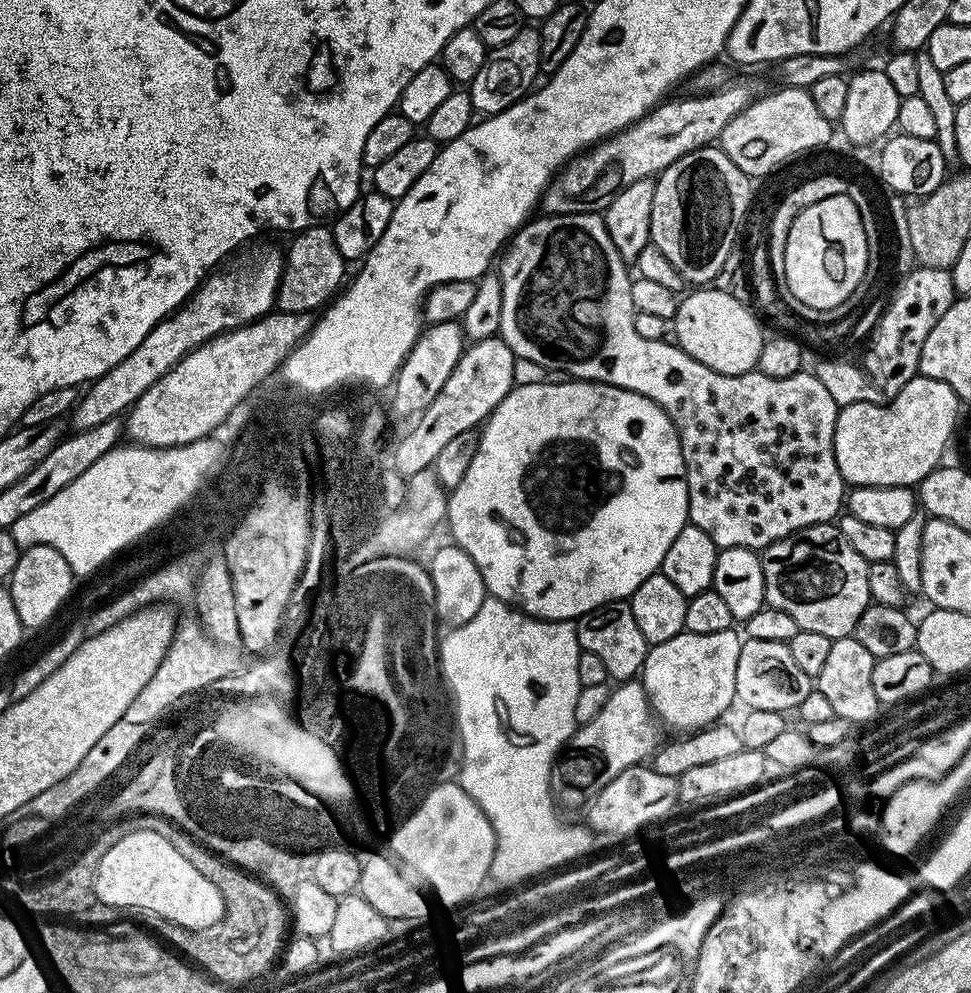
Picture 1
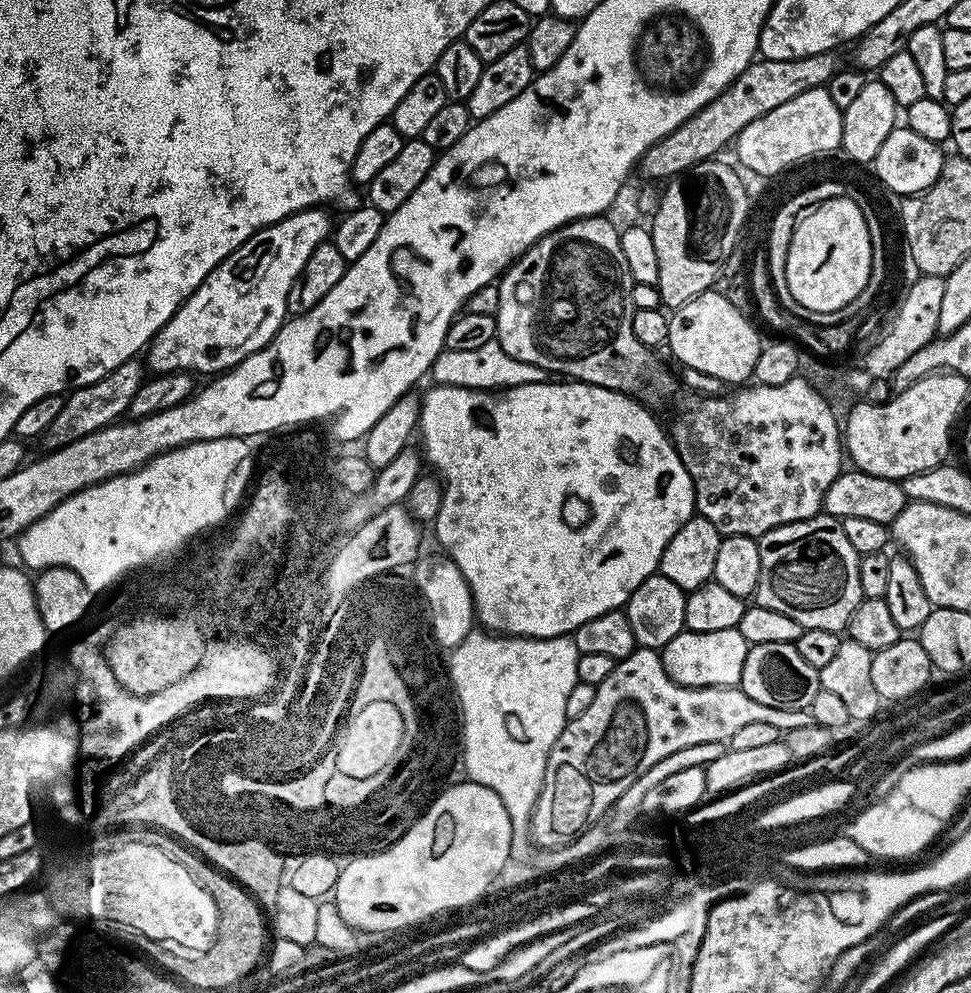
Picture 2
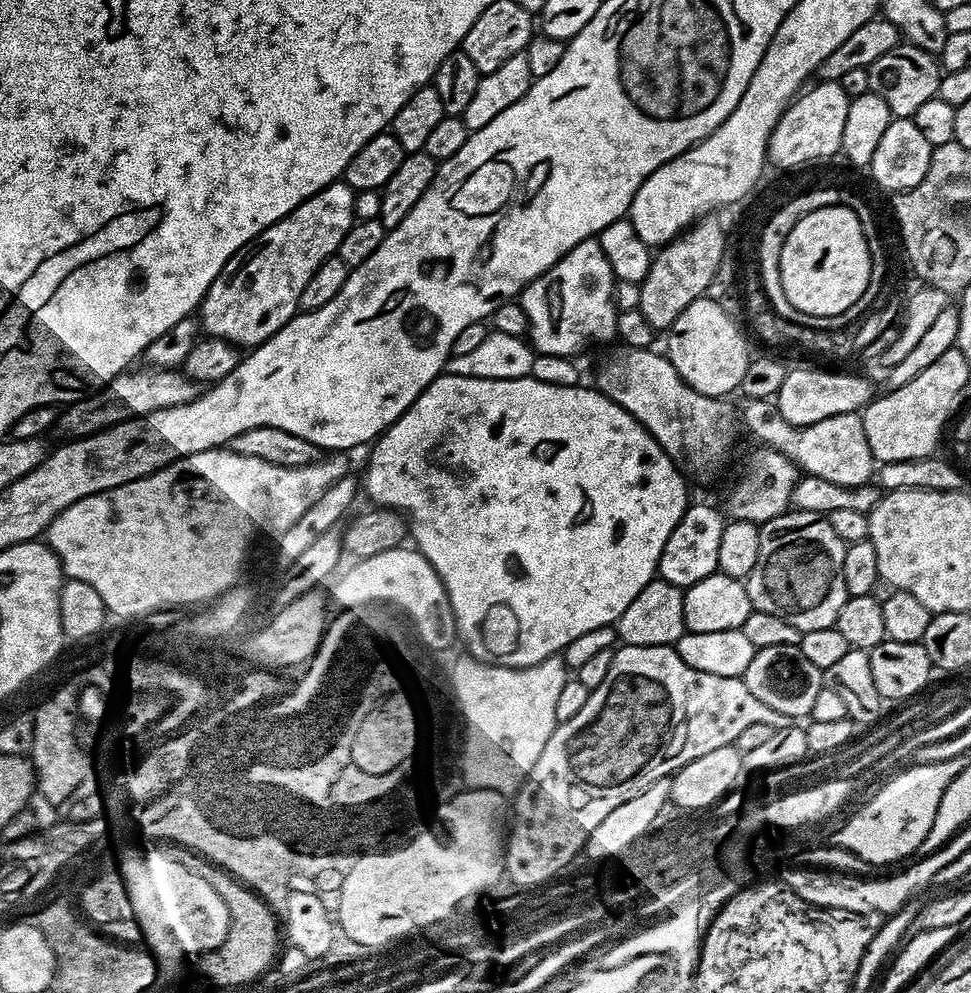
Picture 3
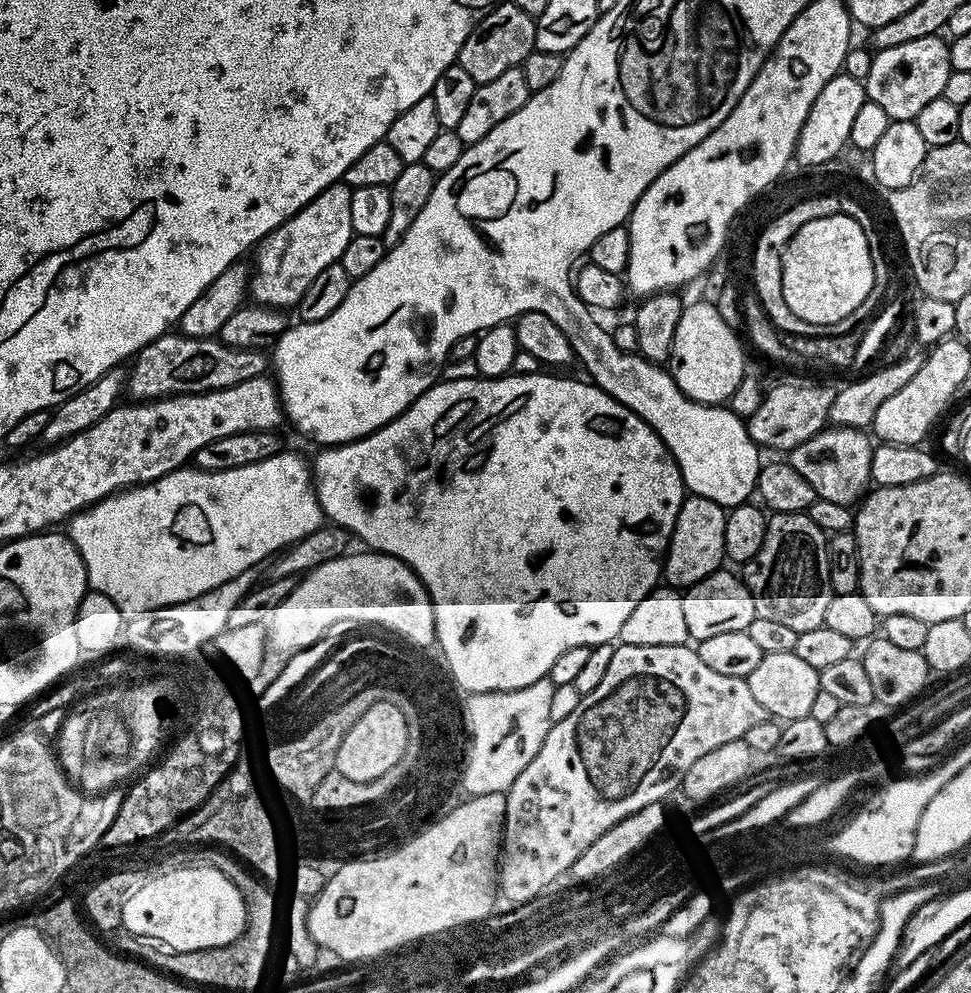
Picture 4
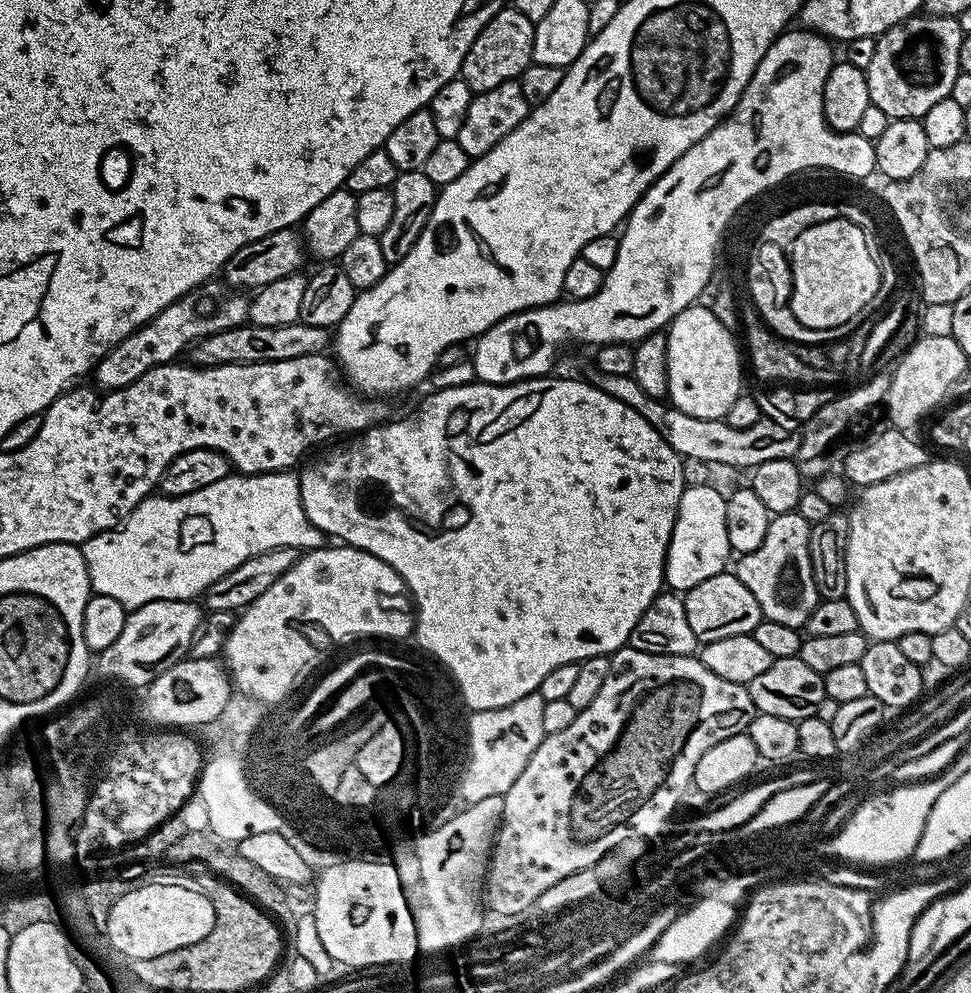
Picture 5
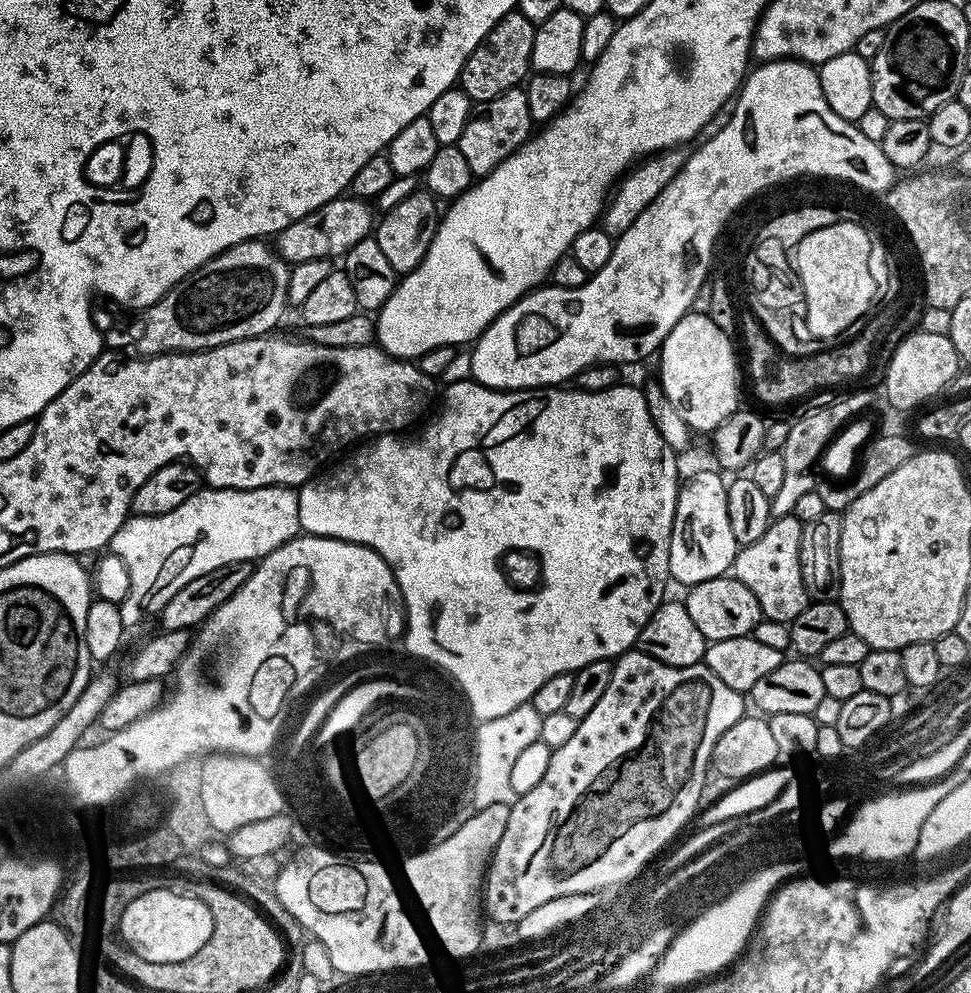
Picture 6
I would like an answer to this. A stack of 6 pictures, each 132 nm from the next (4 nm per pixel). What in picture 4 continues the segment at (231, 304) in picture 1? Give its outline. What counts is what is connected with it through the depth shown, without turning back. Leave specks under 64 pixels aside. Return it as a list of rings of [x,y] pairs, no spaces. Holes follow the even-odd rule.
[[[337,182],[320,192],[302,210],[264,236],[254,249],[256,265],[250,268],[248,296],[266,308],[295,309],[310,282],[326,270],[326,266],[342,258],[342,250],[353,233],[350,211],[350,187]]]

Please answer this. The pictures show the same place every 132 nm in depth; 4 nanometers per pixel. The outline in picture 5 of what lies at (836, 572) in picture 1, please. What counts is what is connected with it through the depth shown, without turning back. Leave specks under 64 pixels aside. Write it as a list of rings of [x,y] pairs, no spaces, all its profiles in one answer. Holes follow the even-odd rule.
[[[777,512],[772,517],[758,550],[743,553],[734,564],[734,574],[754,594],[765,620],[782,622],[782,626],[803,629],[814,606],[821,598],[814,586],[814,570],[810,562],[810,530],[812,525],[797,512]]]

